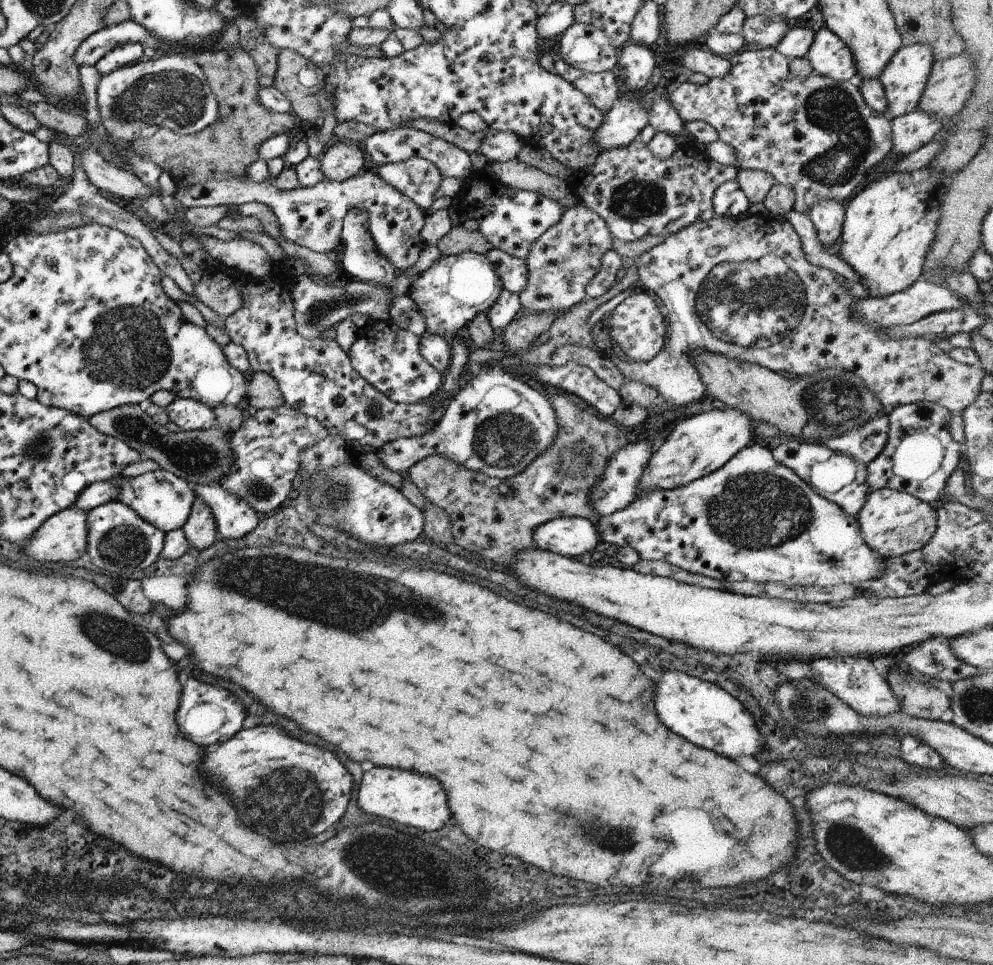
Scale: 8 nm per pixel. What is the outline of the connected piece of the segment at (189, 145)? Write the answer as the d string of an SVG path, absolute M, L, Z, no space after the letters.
M238 45L221 47L221 50L218 51L206 51L203 49L202 52L194 54L193 59L204 71L208 84L217 99L219 112L224 117L209 124L204 130L191 135L181 135L169 128L161 128L147 139L132 141L131 147L135 153L151 158L156 164L159 164L162 170L172 176L178 187L212 179L241 179L241 181L244 181L244 178L247 178L245 172L249 164L259 158L259 146L270 137L282 133L287 134L289 130L296 127L299 119L293 112L277 113L268 110L259 103L257 92L259 91L260 84L257 66L254 59L242 47Z

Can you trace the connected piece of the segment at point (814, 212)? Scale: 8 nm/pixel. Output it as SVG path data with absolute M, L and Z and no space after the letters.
M824 199L811 208L808 216L815 226L817 239L827 252L841 236L845 207L834 199Z

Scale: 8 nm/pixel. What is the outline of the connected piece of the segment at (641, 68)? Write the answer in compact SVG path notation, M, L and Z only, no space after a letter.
M628 42L618 53L618 64L626 70L622 92L644 92L649 88L650 76L655 68L654 52L649 47Z

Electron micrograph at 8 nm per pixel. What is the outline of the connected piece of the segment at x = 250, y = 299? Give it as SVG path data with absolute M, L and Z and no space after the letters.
M283 263L279 264L272 277L234 280L239 284L241 305L236 312L224 319L224 324L230 340L234 344L240 345L248 355L251 372L261 372L272 376L286 403L306 416L317 418L330 435L341 436L351 445L368 444L368 446L379 449L400 437L424 435L443 417L452 398L444 401L441 407L433 406L433 402L429 399L410 404L392 402L389 396L374 388L354 370L348 353L340 348L335 339L320 338L308 341L305 337L300 336L296 328L293 298L291 297L291 288L296 280L298 280L298 276L294 276L292 270Z

